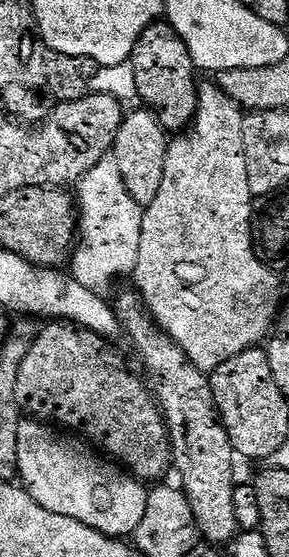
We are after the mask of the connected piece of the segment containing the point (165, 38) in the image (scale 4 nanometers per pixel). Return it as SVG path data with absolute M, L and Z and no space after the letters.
M159 21L153 23L140 38L134 47L134 54L128 60L128 67L134 70L134 87L143 99L145 106L155 112L158 121L168 133L182 133L194 122L194 115L198 112L199 80L194 80L196 68L192 57L186 48L186 42L174 32L169 22Z

